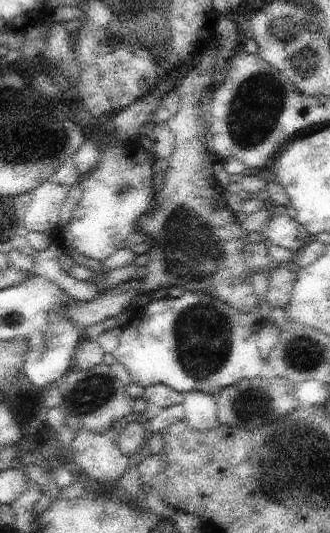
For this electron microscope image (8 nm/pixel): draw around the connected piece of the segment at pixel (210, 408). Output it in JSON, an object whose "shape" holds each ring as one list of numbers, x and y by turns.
{"shape":[[192,391,184,395,182,403,186,420,197,430,206,432,219,427,217,400,212,395]]}

